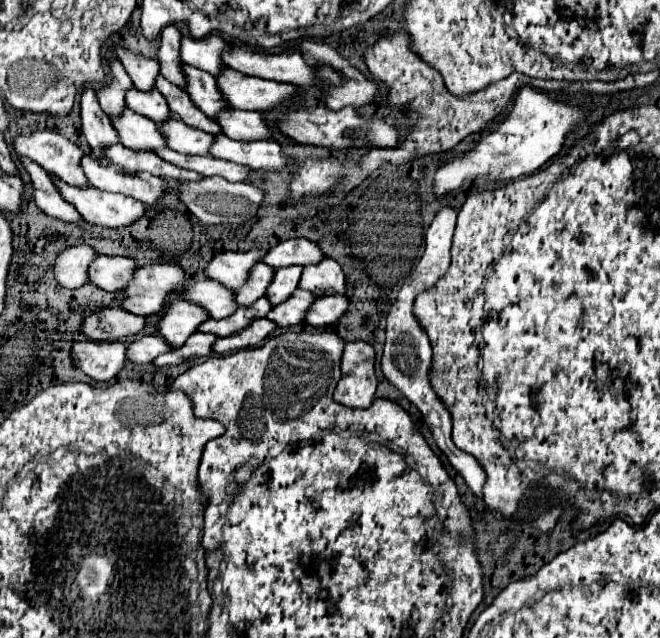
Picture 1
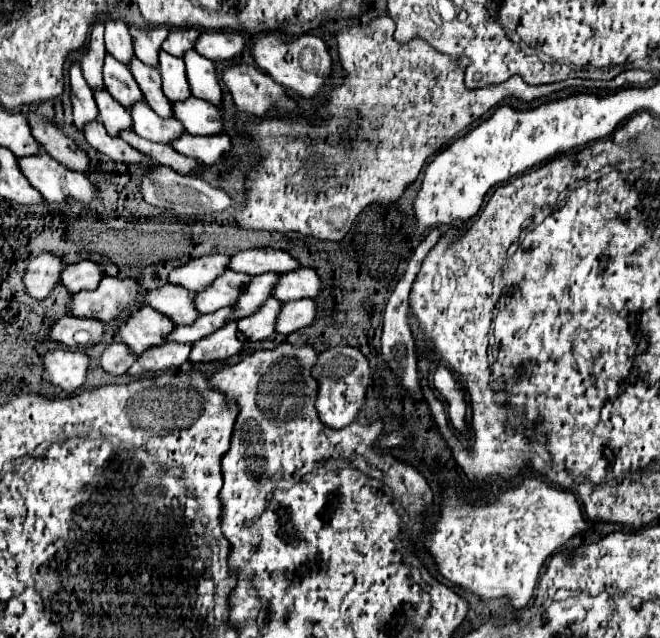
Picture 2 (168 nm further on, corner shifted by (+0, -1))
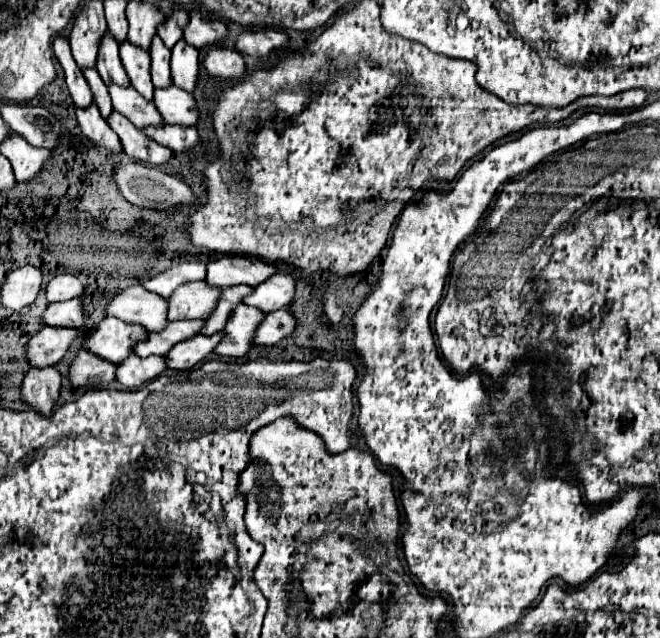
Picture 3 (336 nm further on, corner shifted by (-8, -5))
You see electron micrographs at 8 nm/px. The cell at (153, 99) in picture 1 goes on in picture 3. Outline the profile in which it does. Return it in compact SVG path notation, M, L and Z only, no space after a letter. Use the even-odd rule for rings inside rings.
M107 31L105 39L101 39L101 51L97 53L97 71L107 85L115 83L119 87L129 87L129 77L125 75L125 69L117 55L117 47L117 39L113 39L113 35L109 35Z

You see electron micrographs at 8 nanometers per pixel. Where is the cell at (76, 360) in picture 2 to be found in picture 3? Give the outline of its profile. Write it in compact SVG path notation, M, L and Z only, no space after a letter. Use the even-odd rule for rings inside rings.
M55 367L45 369L29 369L23 383L21 383L21 403L27 403L35 411L43 415L51 415L63 377L57 373Z

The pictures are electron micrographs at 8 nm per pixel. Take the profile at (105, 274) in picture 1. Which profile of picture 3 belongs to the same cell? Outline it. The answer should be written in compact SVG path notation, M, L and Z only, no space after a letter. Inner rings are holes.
M55 275L47 287L45 287L45 297L47 303L61 303L61 301L69 301L75 297L81 297L83 293L83 285L75 275Z

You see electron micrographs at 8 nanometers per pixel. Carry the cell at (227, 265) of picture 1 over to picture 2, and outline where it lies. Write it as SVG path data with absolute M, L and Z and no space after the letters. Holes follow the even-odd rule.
M205 255L199 259L191 259L189 263L177 267L175 271L169 273L169 283L183 285L191 293L203 291L221 275L221 271L227 271L229 267L229 257L227 255Z

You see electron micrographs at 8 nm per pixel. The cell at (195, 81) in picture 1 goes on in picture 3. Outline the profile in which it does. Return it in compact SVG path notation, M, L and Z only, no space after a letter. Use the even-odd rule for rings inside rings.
M155 35L153 43L149 47L151 55L151 79L155 87L169 87L173 85L171 81L171 71L169 71L169 55L171 51L161 43L161 39Z

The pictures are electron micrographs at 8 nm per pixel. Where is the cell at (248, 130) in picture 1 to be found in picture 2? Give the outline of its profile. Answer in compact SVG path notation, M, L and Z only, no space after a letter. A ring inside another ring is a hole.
M189 97L181 103L173 103L175 119L179 119L191 135L219 135L225 129L225 115L209 101Z

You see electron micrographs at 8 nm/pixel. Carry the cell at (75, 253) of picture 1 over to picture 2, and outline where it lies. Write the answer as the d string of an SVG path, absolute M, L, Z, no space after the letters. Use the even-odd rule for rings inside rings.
M41 253L25 271L25 287L35 299L47 299L55 285L61 285L61 271L67 267L61 255Z

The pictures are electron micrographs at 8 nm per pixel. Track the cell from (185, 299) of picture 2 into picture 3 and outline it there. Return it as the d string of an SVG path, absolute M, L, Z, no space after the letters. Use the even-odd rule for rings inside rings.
M131 285L119 291L105 307L105 315L125 323L135 323L147 331L161 331L167 321L167 299L145 291L141 285Z

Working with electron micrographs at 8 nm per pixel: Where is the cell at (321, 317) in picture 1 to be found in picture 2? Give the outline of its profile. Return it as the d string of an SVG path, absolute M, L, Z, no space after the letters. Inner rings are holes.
M315 299L289 301L289 303L283 305L283 309L277 317L277 333L289 335L297 329L309 327L311 323L315 323L317 317L319 317L319 311L317 311Z

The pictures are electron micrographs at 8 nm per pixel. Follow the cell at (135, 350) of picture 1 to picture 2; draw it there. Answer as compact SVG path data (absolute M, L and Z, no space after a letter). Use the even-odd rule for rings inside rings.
M113 343L105 349L101 355L101 367L111 375L125 375L127 369L137 361L137 355L133 351L129 353L125 343Z

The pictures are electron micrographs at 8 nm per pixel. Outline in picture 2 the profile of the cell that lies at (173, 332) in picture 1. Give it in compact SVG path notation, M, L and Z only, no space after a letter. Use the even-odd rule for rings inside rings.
M135 307L125 325L119 327L119 341L127 343L133 353L141 355L141 351L157 347L157 343L165 343L165 335L169 335L173 327L177 325L171 319L165 319L165 315L151 307Z

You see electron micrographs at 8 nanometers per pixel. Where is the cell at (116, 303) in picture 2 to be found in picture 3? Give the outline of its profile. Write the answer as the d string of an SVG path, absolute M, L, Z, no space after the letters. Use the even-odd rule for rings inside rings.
M77 297L65 303L51 303L45 309L41 323L47 327L81 327L83 315L83 299Z

